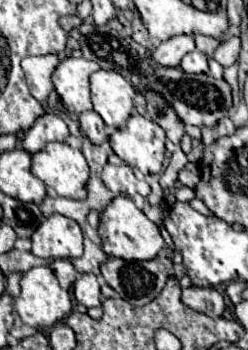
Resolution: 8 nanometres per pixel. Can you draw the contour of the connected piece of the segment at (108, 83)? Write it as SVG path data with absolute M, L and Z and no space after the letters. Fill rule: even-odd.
M103 71L91 75L91 103L101 119L113 127L125 127L133 111L135 87L115 71Z

